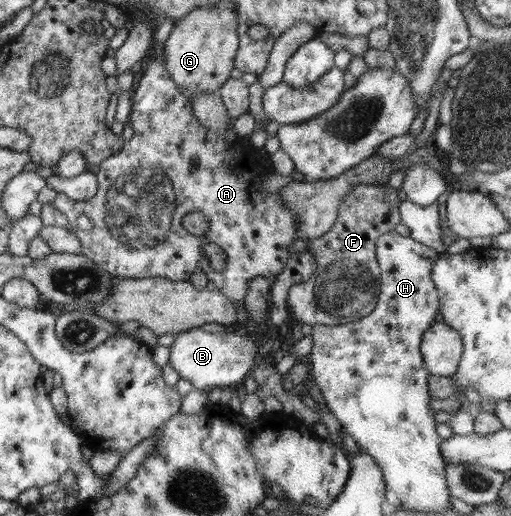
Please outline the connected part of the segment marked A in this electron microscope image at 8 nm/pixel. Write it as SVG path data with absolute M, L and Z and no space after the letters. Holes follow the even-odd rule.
M151 60L148 64L148 68L143 73L142 78L134 91L134 96L131 96L132 109L129 115L129 123L134 129L134 135L128 141L124 142L124 145L120 148L118 153L111 155L101 161L101 164L96 169L96 177L98 180L98 189L95 196L92 199L87 200L85 203L76 203L76 207L66 207L62 213L68 215L68 217L80 217L80 215L87 215L92 219L94 226L91 230L81 230L76 227L76 221L74 219L68 219L72 231L78 236L81 243L81 254L86 256L90 261L93 261L97 265L97 269L100 272L108 272L112 275L122 278L166 278L172 281L188 281L190 275L200 269L207 275L207 279L215 283L215 287L223 292L223 294L232 301L235 301L237 305L237 328L241 323L247 320L246 313L243 309L244 296L246 295L246 290L248 289L251 279L261 275L272 279L277 276L286 265L289 258L289 245L297 240L297 225L295 224L295 217L291 214L291 211L285 206L283 199L280 197L278 192L263 192L260 185L262 181L266 179L266 175L274 173L272 171L269 160L264 161L259 155L259 151L252 148L247 148L246 150L241 150L244 140L238 139L237 144L234 147L228 147L224 142L224 137L220 134L212 133L210 129L206 129L200 125L196 116L193 114L193 107L191 104L191 99L185 96L174 83L174 80L170 77L166 66L160 61ZM207 243L216 243L219 245L227 255L227 263L224 266L222 272L216 272L212 270L210 262L202 254L202 248Z

